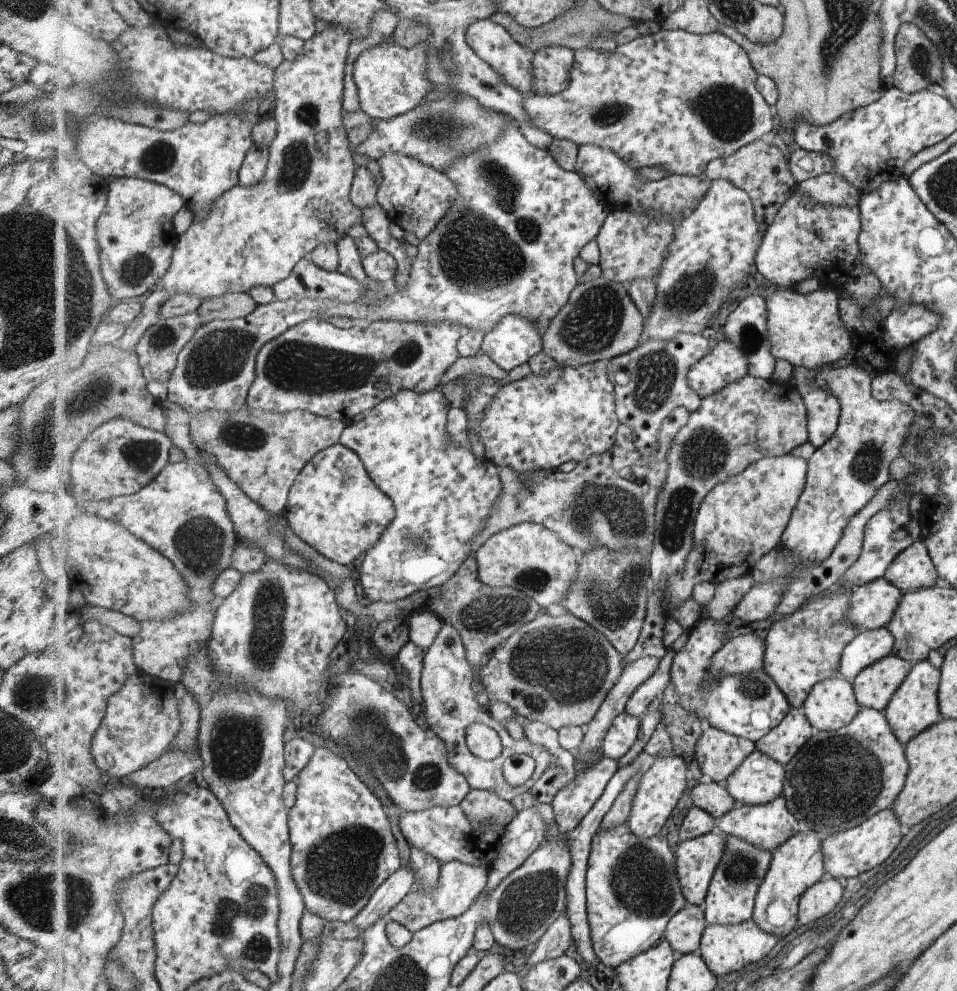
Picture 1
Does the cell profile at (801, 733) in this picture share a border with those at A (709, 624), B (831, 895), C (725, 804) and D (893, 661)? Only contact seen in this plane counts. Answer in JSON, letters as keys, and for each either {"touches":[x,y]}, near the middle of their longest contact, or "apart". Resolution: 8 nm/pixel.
{"A":{"touches":[775,727]},"B":"apart","C":"apart","D":"apart"}

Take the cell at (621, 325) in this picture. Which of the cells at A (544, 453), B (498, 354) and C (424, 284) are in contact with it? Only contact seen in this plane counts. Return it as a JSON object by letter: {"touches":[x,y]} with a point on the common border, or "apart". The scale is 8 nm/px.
{"A":{"touches":[583,364]},"B":{"touches":[543,343]},"C":{"touches":[560,309]}}

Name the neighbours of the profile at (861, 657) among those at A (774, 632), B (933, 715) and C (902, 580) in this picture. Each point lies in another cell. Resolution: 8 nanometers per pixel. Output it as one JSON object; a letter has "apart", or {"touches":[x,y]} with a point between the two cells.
{"A":{"touches":[845,649]},"B":"apart","C":"apart"}

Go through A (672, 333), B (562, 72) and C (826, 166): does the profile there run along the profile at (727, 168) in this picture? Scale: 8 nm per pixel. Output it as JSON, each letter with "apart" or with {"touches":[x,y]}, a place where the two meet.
{"A":{"touches":[749,196]},"B":"apart","C":{"touches":[791,171]}}

